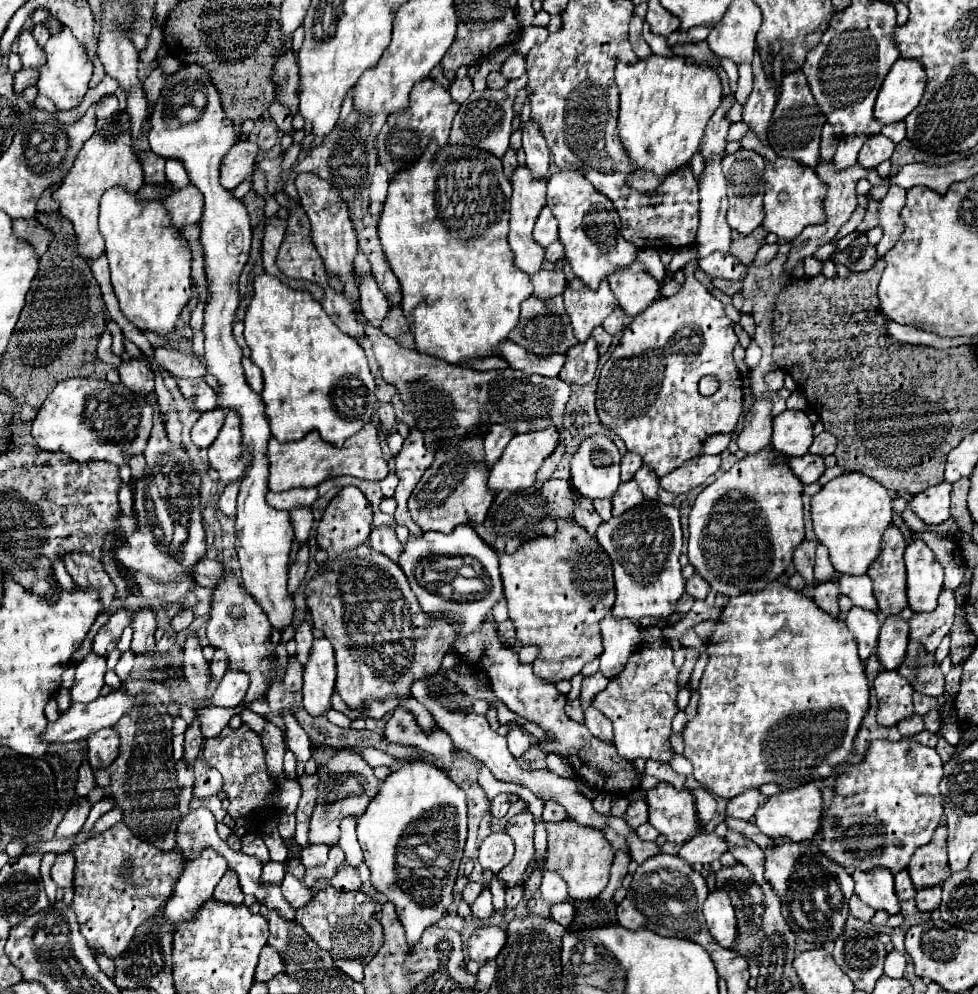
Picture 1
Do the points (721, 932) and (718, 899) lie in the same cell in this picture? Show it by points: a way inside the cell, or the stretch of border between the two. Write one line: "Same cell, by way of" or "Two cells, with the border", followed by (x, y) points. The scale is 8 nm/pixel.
Same cell, by way of (720, 916)

